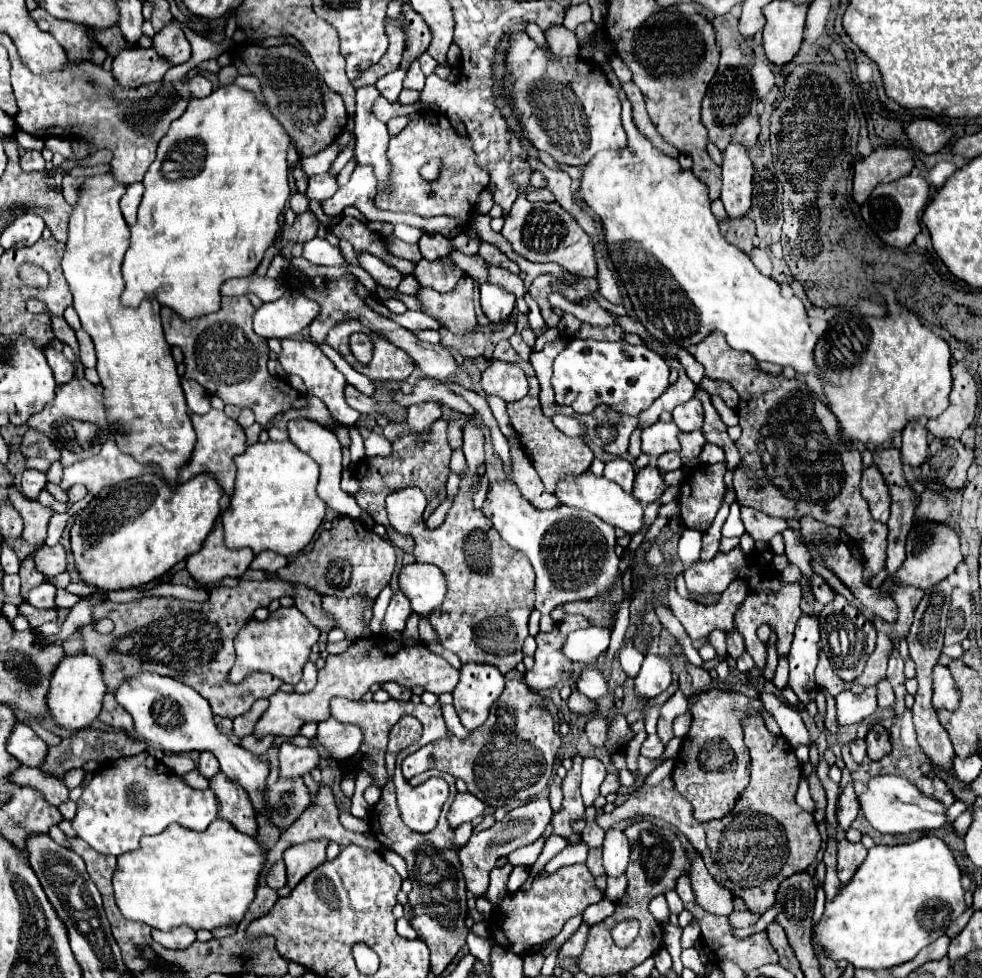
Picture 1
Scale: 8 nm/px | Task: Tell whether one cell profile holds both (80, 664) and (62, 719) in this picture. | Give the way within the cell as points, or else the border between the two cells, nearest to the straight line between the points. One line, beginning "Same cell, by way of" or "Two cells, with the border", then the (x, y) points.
Same cell, by way of (71, 692)

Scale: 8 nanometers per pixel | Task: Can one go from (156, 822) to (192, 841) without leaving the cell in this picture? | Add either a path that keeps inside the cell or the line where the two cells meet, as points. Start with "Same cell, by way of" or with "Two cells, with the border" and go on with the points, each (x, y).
Two cells, with the border (140, 845), (140, 840), (144, 836), (158, 835), (172, 824), (179, 824), (187, 827), (187, 829), (203, 832), (207, 830), (207, 827), (212, 822)

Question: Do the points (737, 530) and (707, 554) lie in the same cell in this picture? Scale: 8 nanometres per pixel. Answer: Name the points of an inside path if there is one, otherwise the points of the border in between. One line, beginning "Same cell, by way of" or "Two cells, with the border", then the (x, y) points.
Two cells, with the border (723, 537), (721, 535), (721, 529), (723, 528), (723, 525), (725, 524), (727, 517), (729, 517), (731, 505), (734, 502), (736, 502)

